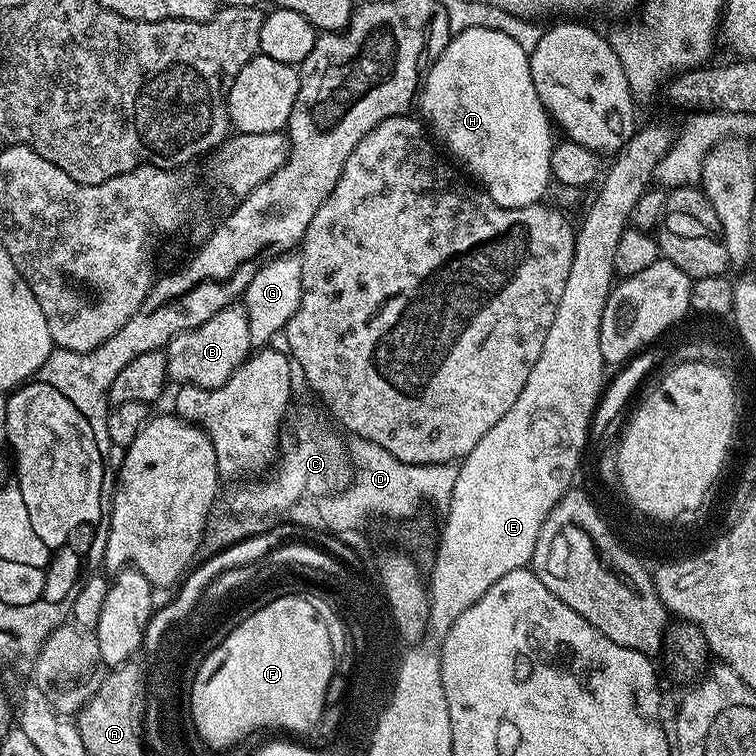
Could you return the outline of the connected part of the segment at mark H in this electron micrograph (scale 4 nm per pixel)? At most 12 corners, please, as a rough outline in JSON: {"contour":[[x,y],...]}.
{"contour":[[462,30],[418,112],[499,208],[541,203],[554,128],[510,34]]}

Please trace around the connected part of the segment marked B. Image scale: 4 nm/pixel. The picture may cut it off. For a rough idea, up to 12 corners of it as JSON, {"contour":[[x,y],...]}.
{"contour":[[243,303],[175,336],[167,379],[222,386],[254,345]]}

